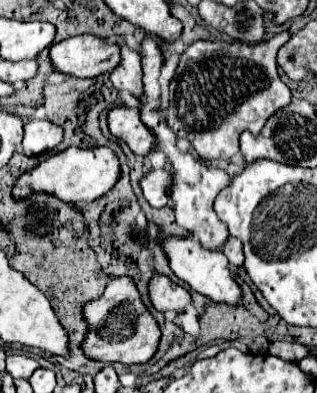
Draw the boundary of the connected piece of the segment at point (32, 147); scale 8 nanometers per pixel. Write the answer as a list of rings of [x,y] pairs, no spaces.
[[[37,121],[25,125],[25,137],[23,137],[23,153],[27,157],[43,155],[51,149],[55,149],[63,141],[63,129],[51,121]]]

